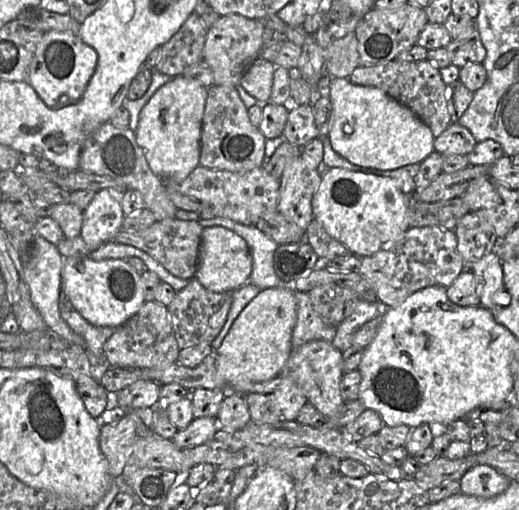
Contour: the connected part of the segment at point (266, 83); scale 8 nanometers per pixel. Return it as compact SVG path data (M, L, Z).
M257 58L246 70L240 80L246 92L261 102L270 100L273 87L274 65L262 58Z

